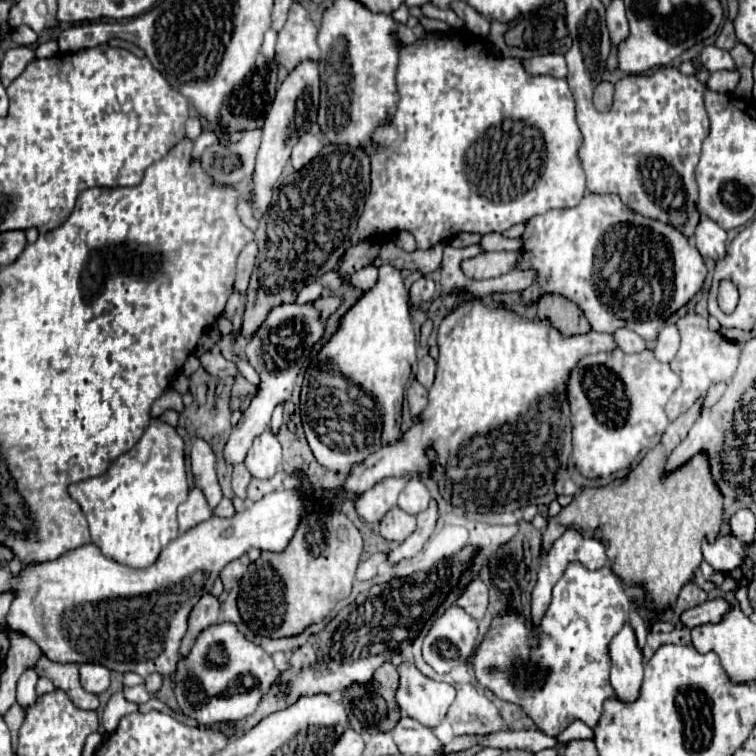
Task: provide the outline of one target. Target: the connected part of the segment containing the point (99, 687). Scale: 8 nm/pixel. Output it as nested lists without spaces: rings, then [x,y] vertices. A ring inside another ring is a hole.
[[[84,663],[78,665],[80,669],[80,683],[86,691],[90,693],[102,693],[108,689],[110,685],[110,671],[104,665],[96,665],[96,663]]]

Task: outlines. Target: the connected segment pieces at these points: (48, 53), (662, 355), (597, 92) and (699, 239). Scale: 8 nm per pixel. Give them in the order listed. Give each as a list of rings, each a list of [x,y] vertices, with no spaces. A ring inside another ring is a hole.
[[[46,41],[46,43],[40,43],[36,49],[34,49],[36,57],[54,57],[58,53],[58,43],[56,41]]]
[[[666,323],[666,325],[662,327],[662,331],[658,333],[656,347],[654,347],[654,353],[656,353],[658,361],[670,363],[670,361],[676,357],[678,347],[680,347],[680,335],[678,335],[676,325],[674,325],[674,323]]]
[[[600,81],[594,89],[594,107],[598,111],[608,111],[612,107],[612,93],[614,93],[614,85],[608,81]]]
[[[702,215],[694,231],[694,243],[704,257],[720,259],[726,253],[726,231],[718,223]]]

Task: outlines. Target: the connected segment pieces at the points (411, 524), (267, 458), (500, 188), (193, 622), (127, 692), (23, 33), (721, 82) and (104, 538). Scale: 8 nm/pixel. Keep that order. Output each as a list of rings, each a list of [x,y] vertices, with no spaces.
[[[392,507],[384,515],[384,521],[380,521],[380,535],[388,541],[402,543],[414,529],[416,529],[416,517],[404,513],[400,507]]]
[[[264,431],[260,437],[256,437],[244,461],[248,471],[258,479],[272,477],[278,471],[280,463],[282,463],[282,449],[280,441],[272,431]]]
[[[454,31],[454,33],[426,33],[422,41],[416,41],[404,49],[400,49],[400,61],[396,67],[396,87],[398,87],[398,109],[394,113],[394,119],[388,127],[380,127],[374,133],[374,145],[370,149],[372,159],[372,187],[368,201],[364,205],[364,213],[360,215],[358,229],[352,235],[352,245],[376,239],[376,237],[392,237],[398,231],[410,231],[416,237],[418,249],[430,249],[450,237],[456,237],[458,233],[470,231],[470,233],[504,233],[516,223],[524,223],[530,217],[538,213],[546,213],[550,209],[558,207],[576,207],[586,191],[584,183],[584,171],[578,161],[578,147],[582,143],[580,129],[576,125],[576,113],[574,113],[574,97],[570,93],[570,87],[564,79],[548,77],[548,75],[530,75],[524,69],[524,63],[520,59],[490,59],[486,53],[486,41],[470,31]]]
[[[206,595],[200,597],[200,601],[194,605],[190,619],[188,619],[188,631],[182,639],[182,647],[180,653],[186,655],[190,651],[190,647],[194,645],[194,639],[198,637],[198,633],[202,629],[206,629],[212,623],[218,623],[218,615],[220,615],[220,601],[214,595]]]
[[[140,683],[140,685],[136,685],[136,687],[126,687],[126,689],[124,689],[124,697],[126,697],[128,701],[134,701],[134,703],[144,703],[144,701],[150,699],[150,693],[146,691],[146,685]]]
[[[22,25],[22,27],[12,29],[12,41],[18,45],[34,45],[38,41],[38,35],[30,27]]]
[[[716,71],[716,73],[710,73],[706,87],[710,91],[730,93],[730,91],[734,91],[736,83],[738,83],[738,71]]]
[[[152,419],[146,431],[142,433],[140,441],[120,455],[104,475],[90,477],[78,483],[72,483],[68,487],[70,497],[82,507],[82,513],[88,519],[92,543],[100,547],[104,557],[112,561],[120,561],[128,567],[148,567],[152,565],[162,547],[168,545],[172,539],[178,537],[178,523],[176,523],[176,509],[180,503],[188,497],[188,477],[186,477],[186,465],[184,465],[184,441],[176,433],[174,427],[160,419]]]

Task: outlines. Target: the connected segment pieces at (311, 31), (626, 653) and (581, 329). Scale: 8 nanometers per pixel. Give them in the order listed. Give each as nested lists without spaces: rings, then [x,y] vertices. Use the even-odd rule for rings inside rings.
[[[292,3],[286,25],[278,31],[276,59],[288,71],[292,71],[302,59],[320,59],[316,35],[318,29],[308,11],[300,3]]]
[[[624,623],[624,627],[612,637],[608,655],[612,661],[610,671],[610,683],[618,697],[624,701],[634,701],[638,697],[638,689],[642,683],[642,653],[636,643],[636,635],[630,623]]]
[[[544,293],[538,301],[538,317],[548,317],[564,335],[588,333],[590,325],[582,309],[558,293]]]

